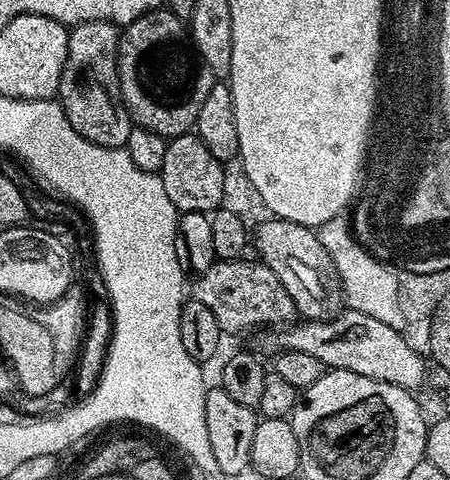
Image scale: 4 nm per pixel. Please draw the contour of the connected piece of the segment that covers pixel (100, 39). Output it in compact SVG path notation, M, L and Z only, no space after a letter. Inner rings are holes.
M89 21L73 26L69 34L68 59L56 94L64 115L84 139L100 147L123 148L128 143L132 122L118 86L119 26L111 21Z

